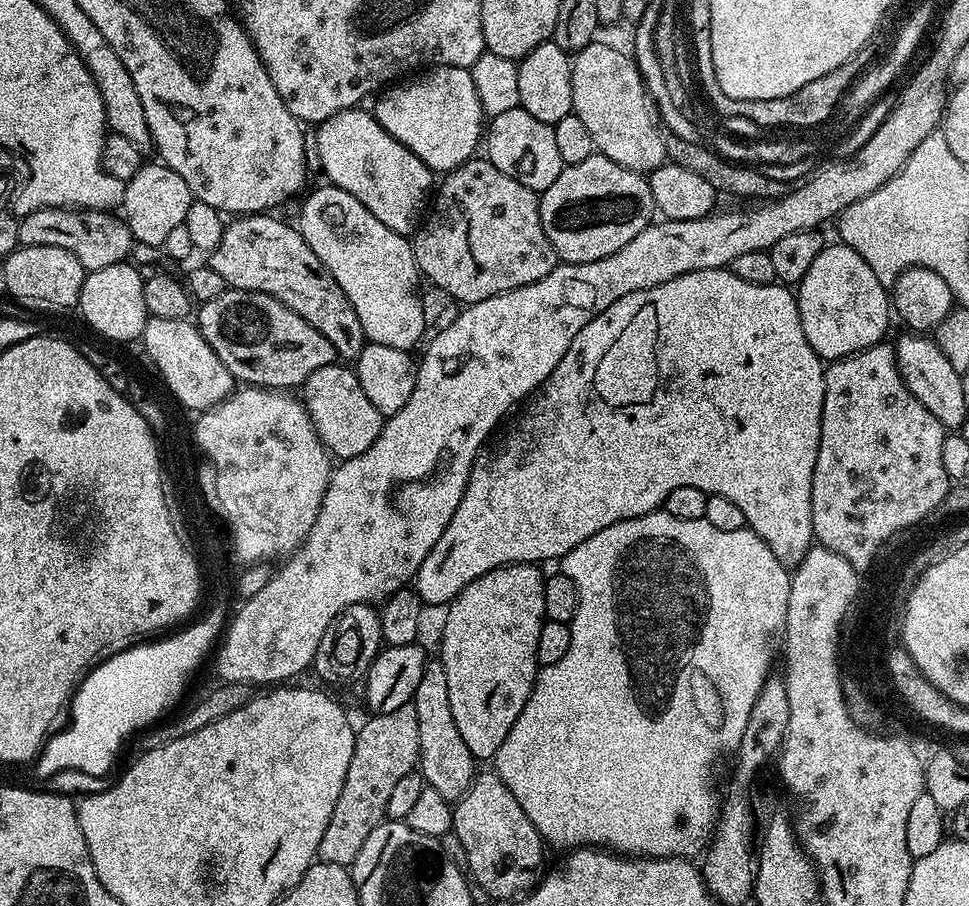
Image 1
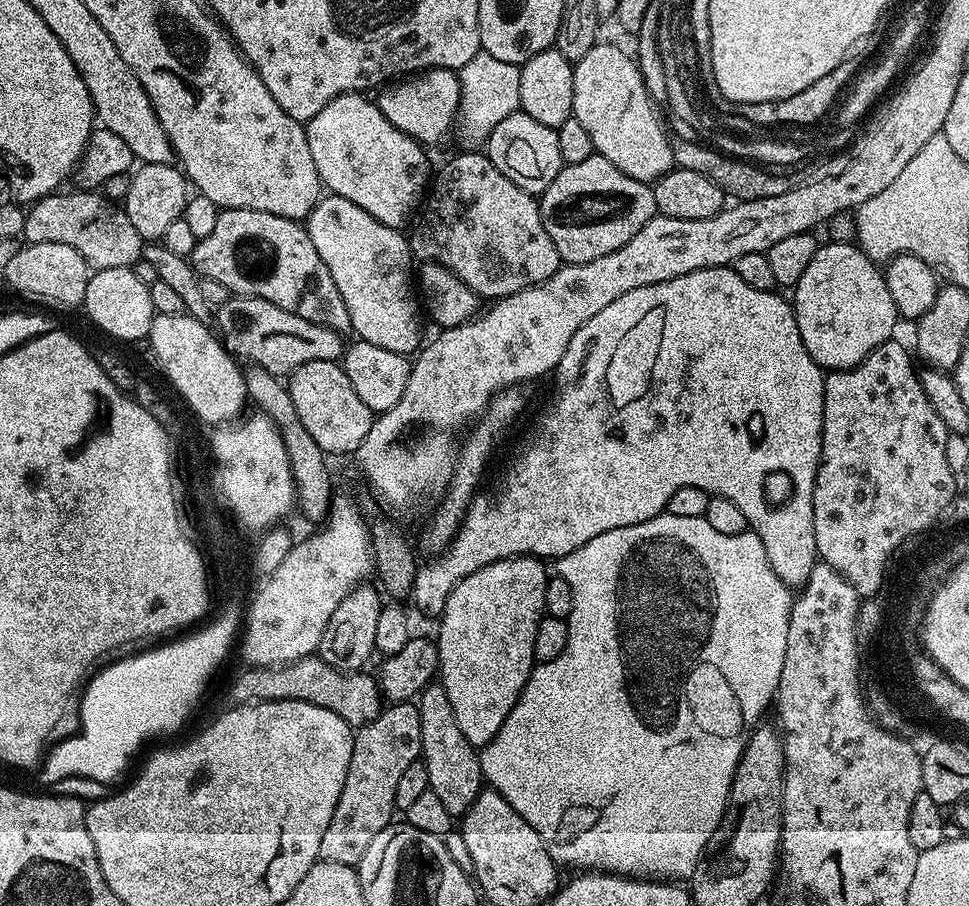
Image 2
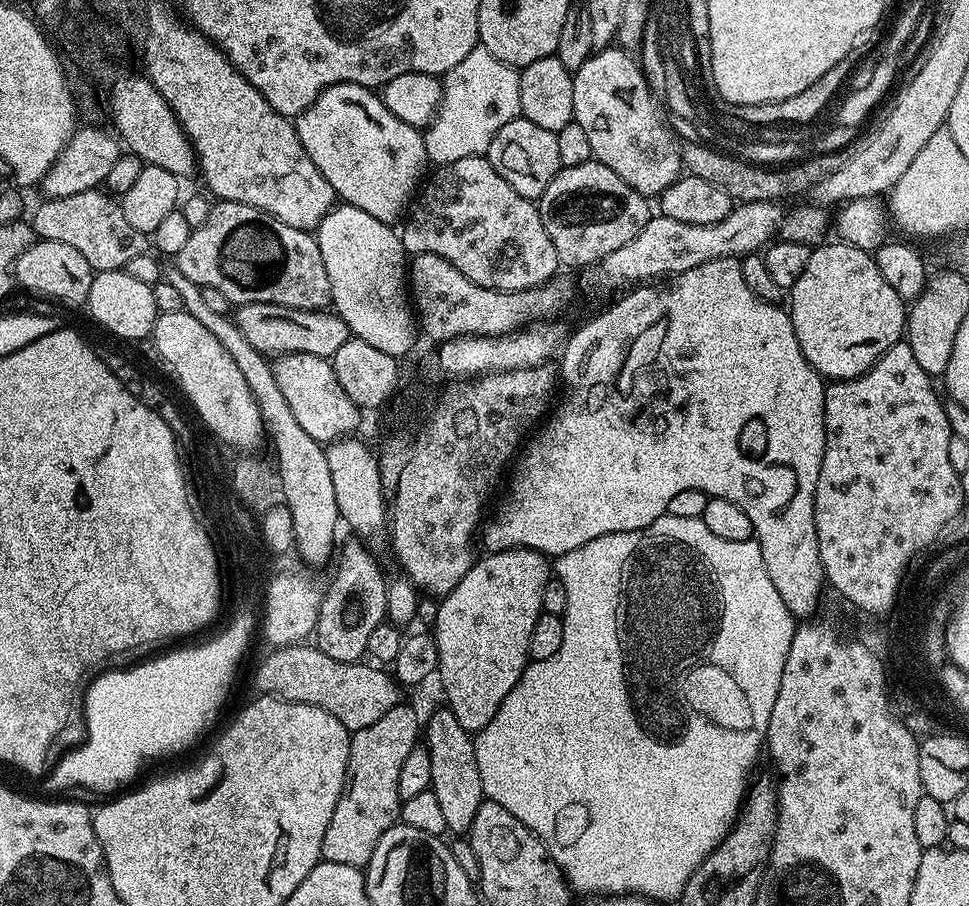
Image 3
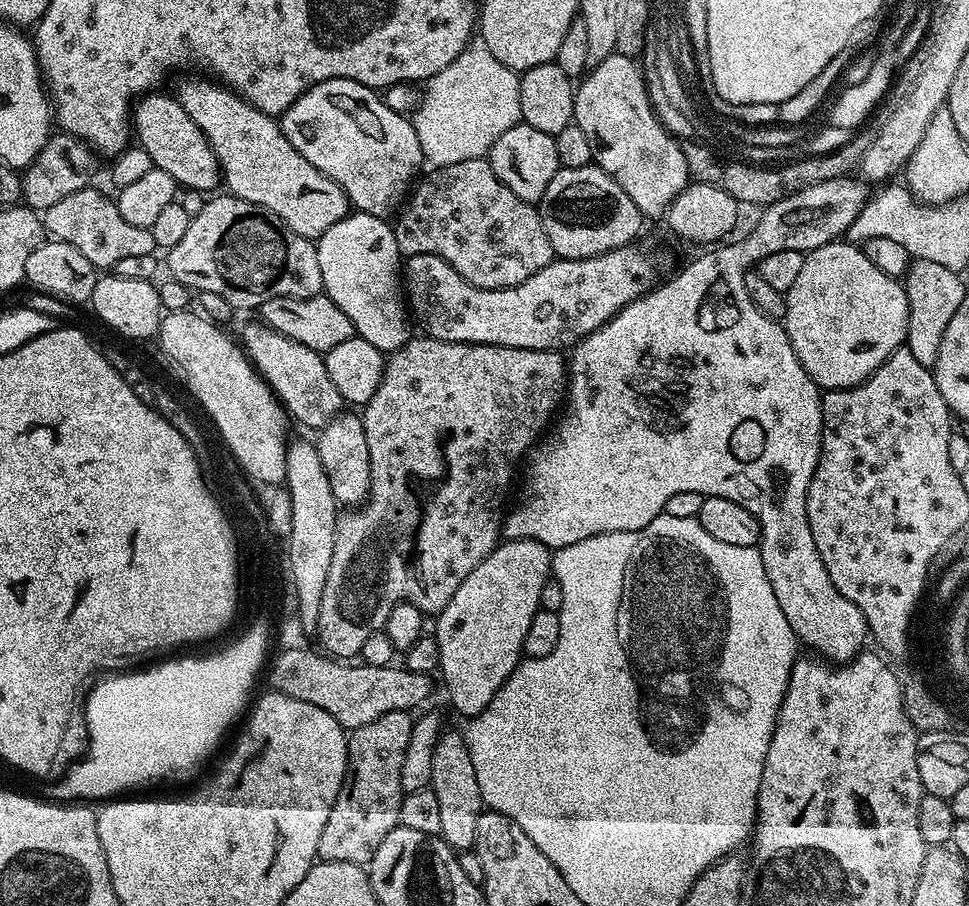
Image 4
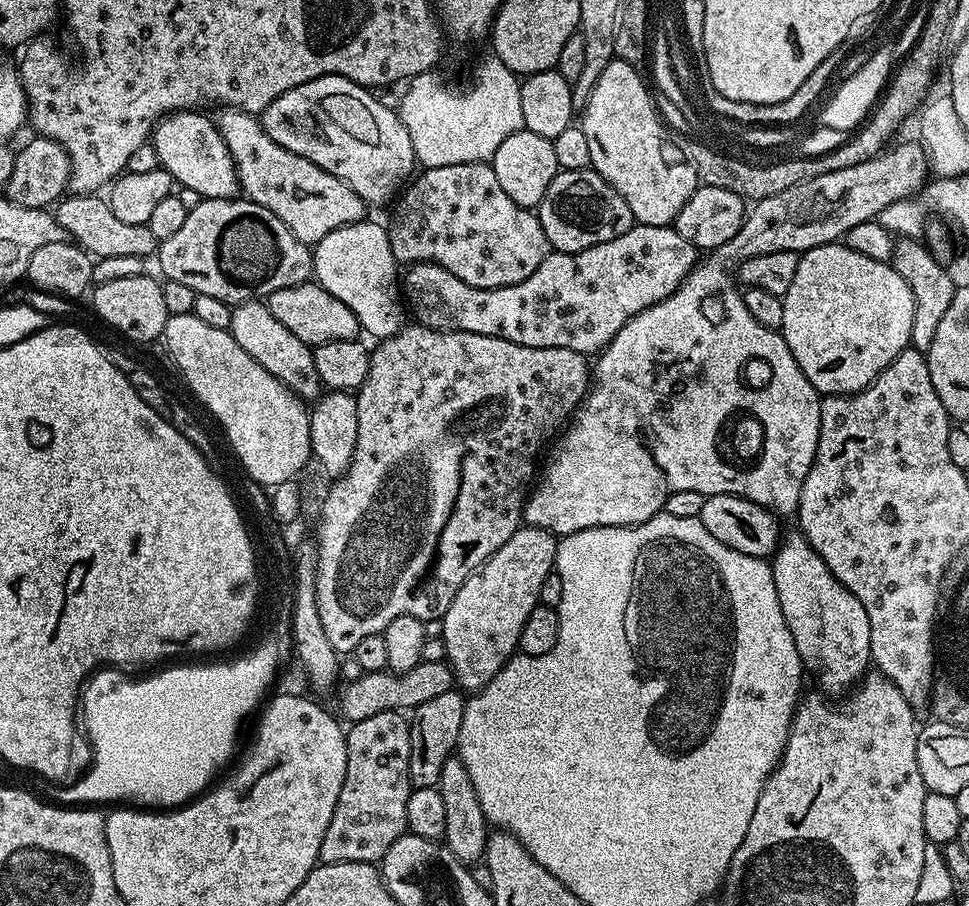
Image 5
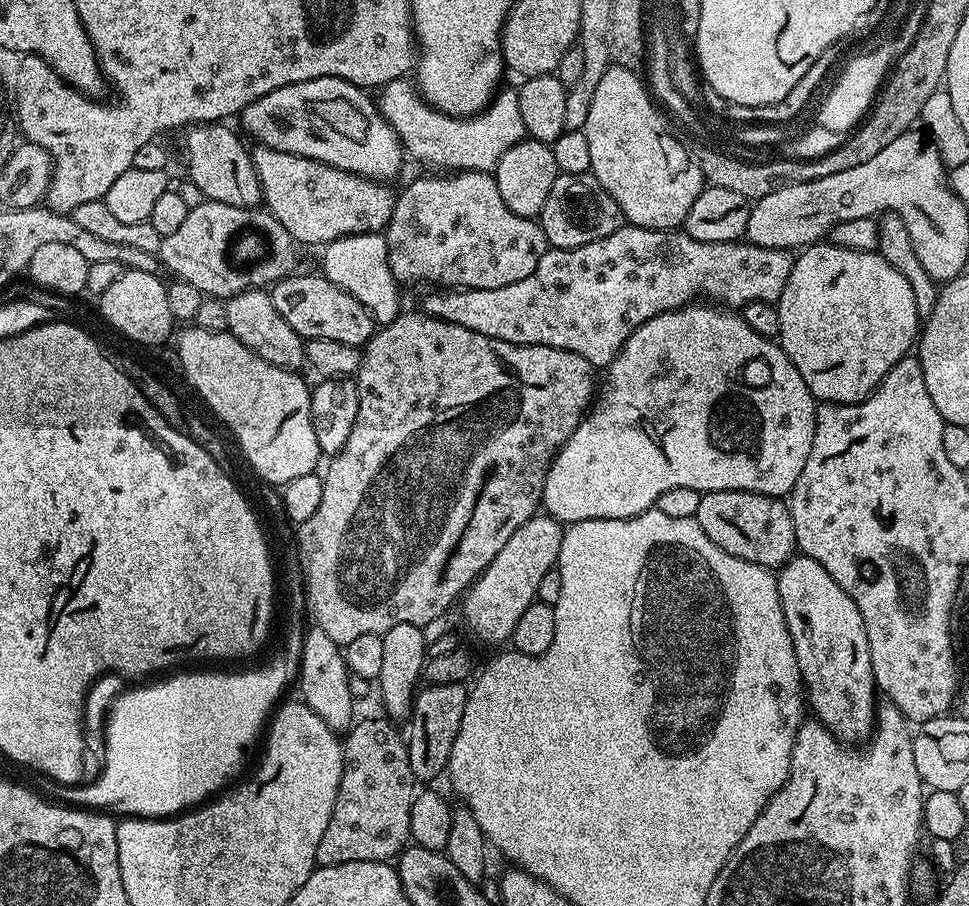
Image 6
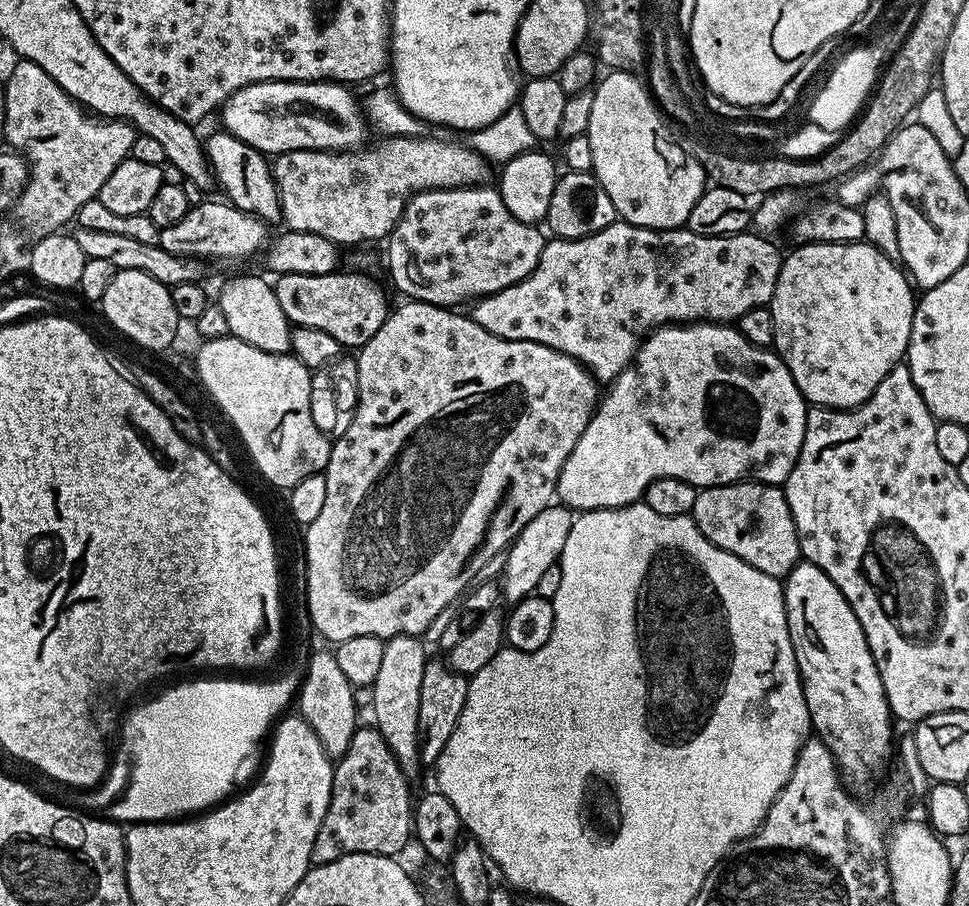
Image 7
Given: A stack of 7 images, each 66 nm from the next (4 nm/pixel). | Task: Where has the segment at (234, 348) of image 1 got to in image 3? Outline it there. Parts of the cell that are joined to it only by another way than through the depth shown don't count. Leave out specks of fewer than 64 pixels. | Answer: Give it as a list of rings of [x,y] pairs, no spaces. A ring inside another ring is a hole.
[[[242,304],[235,309],[234,319],[238,330],[254,346],[254,350],[265,354],[314,354],[330,358],[350,338],[346,322],[332,310],[307,312],[290,306],[277,304]]]

